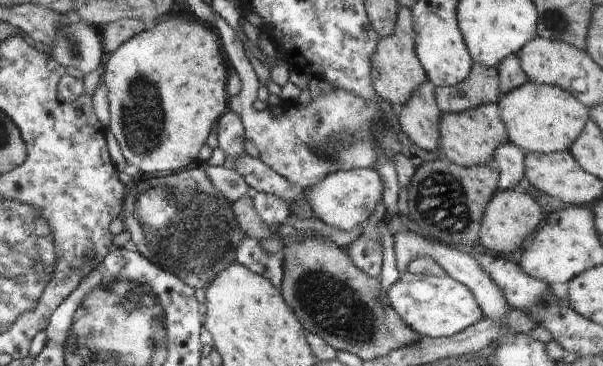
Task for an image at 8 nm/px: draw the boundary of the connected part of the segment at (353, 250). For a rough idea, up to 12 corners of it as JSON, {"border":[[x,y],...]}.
{"border":[[368,224],[349,244],[348,258],[366,276],[380,279],[383,234]]}

